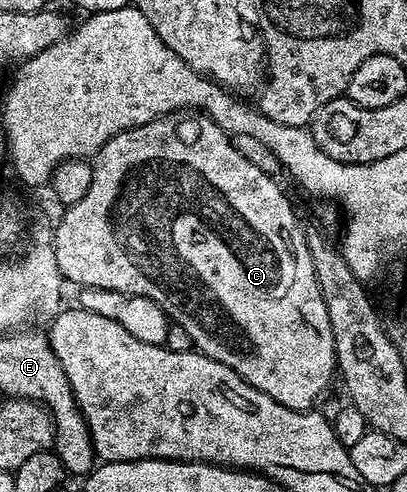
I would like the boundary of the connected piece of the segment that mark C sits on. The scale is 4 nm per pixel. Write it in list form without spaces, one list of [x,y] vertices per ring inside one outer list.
[[[171,114],[169,116],[158,116],[152,122],[141,124],[135,128],[124,130],[120,134],[116,134],[112,139],[105,144],[102,149],[93,157],[92,163],[94,169],[92,170],[92,186],[88,186],[88,194],[84,194],[84,198],[80,198],[80,202],[69,205],[65,209],[66,212],[62,216],[62,221],[56,224],[54,228],[54,253],[56,254],[56,266],[60,266],[60,274],[63,281],[78,284],[79,289],[84,288],[99,288],[100,290],[108,290],[109,292],[123,292],[125,296],[143,296],[152,302],[160,305],[163,312],[173,323],[184,326],[184,330],[188,330],[188,334],[192,334],[192,342],[195,349],[201,352],[203,356],[219,360],[224,366],[228,366],[232,370],[236,370],[236,374],[240,374],[240,378],[244,378],[244,382],[248,382],[252,386],[256,386],[256,390],[260,390],[264,394],[268,394],[268,398],[272,398],[276,402],[280,402],[280,406],[288,406],[297,412],[305,412],[313,409],[314,404],[326,392],[326,387],[330,384],[330,379],[335,379],[336,369],[338,366],[338,359],[336,358],[336,350],[334,349],[334,339],[332,338],[332,326],[328,318],[328,310],[324,306],[324,298],[320,294],[320,286],[316,282],[316,274],[312,266],[312,254],[308,250],[308,242],[306,241],[306,234],[304,231],[304,224],[298,221],[298,216],[294,213],[294,208],[290,205],[288,197],[282,193],[282,188],[277,183],[279,182],[275,177],[270,176],[259,167],[254,166],[240,154],[240,150],[234,145],[233,139],[224,131],[220,130],[220,126],[216,122],[210,120],[209,116],[205,114]]]

